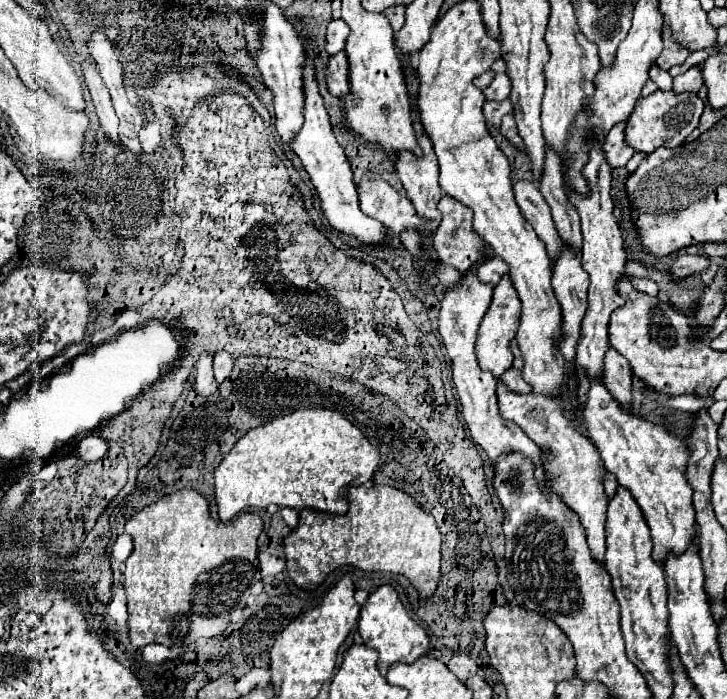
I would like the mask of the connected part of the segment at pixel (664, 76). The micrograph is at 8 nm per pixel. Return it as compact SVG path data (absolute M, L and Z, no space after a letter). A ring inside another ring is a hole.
M656 64L650 70L650 78L658 84L660 90L672 90L672 76L666 70L660 70Z

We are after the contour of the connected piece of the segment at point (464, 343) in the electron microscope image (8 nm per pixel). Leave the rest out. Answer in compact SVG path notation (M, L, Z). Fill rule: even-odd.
M472 268L470 272L464 274L462 282L444 294L444 300L440 304L440 336L444 340L444 348L448 352L448 358L452 360L452 382L454 388L458 392L460 404L462 404L462 418L468 424L470 436L472 440L482 446L482 450L488 454L490 462L494 464L502 454L510 454L510 452L518 452L526 458L530 458L534 462L534 476L536 482L546 490L546 494L550 496L550 490L544 486L544 470L540 466L540 448L536 446L536 442L532 442L522 428L518 428L518 424L504 420L498 412L498 400L496 400L496 378L492 376L492 372L484 372L480 370L478 358L476 358L476 338L478 338L478 328L480 322L490 306L492 300L492 288L490 284L484 284L476 278L476 270Z

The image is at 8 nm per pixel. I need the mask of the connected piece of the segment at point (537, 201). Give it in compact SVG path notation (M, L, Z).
M516 180L512 184L512 188L514 188L516 202L518 202L524 218L534 226L536 234L546 244L550 258L556 260L558 252L562 248L562 240L560 240L560 236L554 228L554 222L552 222L552 216L550 216L550 206L546 204L546 200L542 200L542 194L538 192L534 182Z

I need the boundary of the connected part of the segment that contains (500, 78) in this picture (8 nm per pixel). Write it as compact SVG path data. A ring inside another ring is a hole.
M496 74L494 82L484 88L486 100L506 100L510 96L510 78L506 74Z

